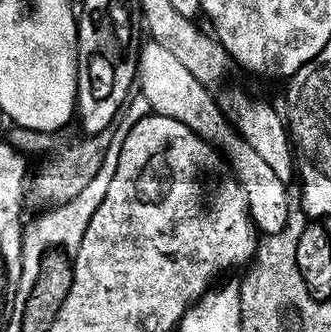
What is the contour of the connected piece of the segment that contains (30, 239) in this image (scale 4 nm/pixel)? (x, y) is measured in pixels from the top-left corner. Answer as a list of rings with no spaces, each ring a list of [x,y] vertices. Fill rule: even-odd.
[[[108,149],[104,168],[100,168],[100,172],[96,172],[96,180],[92,180],[92,184],[88,184],[88,188],[84,188],[84,192],[80,192],[80,196],[76,196],[76,200],[72,200],[55,210],[39,213],[35,217],[38,219],[31,226],[29,223],[25,227],[22,236],[22,279],[18,289],[25,302],[28,300],[28,296],[32,296],[32,288],[42,272],[43,263],[47,261],[48,255],[46,253],[49,250],[77,252],[82,246],[84,232],[88,232],[88,224],[92,224],[92,216],[96,216],[100,204],[104,204],[108,196],[108,187],[116,176],[114,158],[120,158],[120,154],[114,154],[114,150]]]

